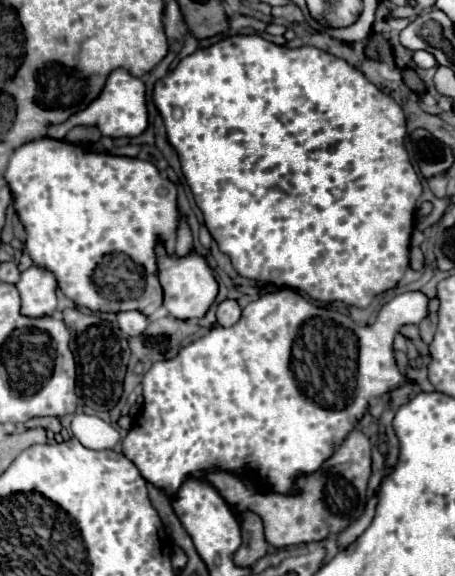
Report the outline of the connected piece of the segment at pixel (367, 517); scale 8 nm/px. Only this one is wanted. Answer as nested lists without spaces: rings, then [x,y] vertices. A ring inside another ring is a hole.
[[[380,485],[376,488],[373,496],[369,499],[362,517],[360,517],[356,523],[352,523],[348,529],[344,529],[344,531],[338,535],[338,549],[346,549],[350,543],[354,543],[354,541],[356,541],[356,539],[358,539],[358,537],[360,537],[360,535],[366,531],[366,527],[372,523],[379,500],[379,491]]]

